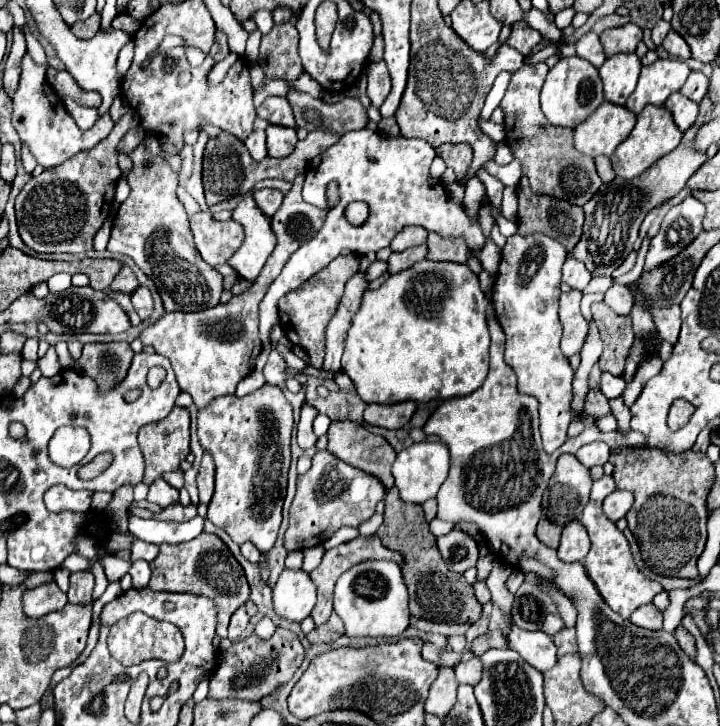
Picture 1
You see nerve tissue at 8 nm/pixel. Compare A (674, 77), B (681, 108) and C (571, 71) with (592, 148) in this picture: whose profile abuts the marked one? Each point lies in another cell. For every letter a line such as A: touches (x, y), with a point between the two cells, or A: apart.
A: touches (629, 110)
B: apart
C: touches (588, 117)

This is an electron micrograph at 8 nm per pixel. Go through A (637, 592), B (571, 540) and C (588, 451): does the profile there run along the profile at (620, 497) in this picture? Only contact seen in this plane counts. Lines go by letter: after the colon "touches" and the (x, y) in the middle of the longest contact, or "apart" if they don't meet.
A: touches (603, 510)
B: apart
C: apart

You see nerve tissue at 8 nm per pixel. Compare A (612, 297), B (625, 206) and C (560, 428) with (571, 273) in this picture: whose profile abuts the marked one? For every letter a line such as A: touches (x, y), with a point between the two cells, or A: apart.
A: apart
B: touches (583, 263)
C: touches (562, 267)

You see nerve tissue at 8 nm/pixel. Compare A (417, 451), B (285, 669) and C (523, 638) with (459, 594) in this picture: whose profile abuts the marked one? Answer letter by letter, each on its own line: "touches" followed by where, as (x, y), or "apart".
A: touches (402, 499)
B: apart
C: apart

